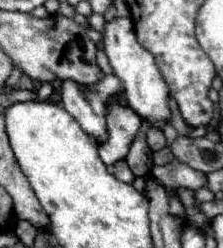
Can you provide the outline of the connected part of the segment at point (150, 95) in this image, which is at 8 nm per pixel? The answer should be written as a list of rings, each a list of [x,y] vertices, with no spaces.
[[[114,17],[112,21],[108,21],[104,25],[102,37],[104,37],[104,51],[110,59],[114,75],[124,83],[128,105],[142,119],[148,119],[154,127],[162,127],[162,123],[170,119],[170,109],[168,109],[168,95],[170,93],[168,93],[168,87],[156,67],[154,57],[138,43],[132,19],[130,17]]]

